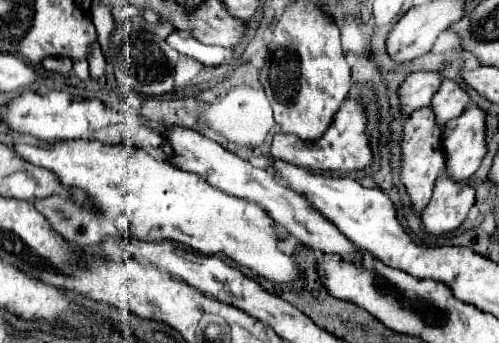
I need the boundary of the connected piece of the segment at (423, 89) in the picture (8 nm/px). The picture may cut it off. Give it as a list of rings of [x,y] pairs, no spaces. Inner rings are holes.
[[[416,71],[412,73],[406,83],[400,89],[400,97],[402,97],[402,111],[404,113],[412,113],[414,109],[418,109],[420,105],[428,105],[430,99],[436,95],[436,91],[442,85],[442,73],[424,73],[424,71]]]

